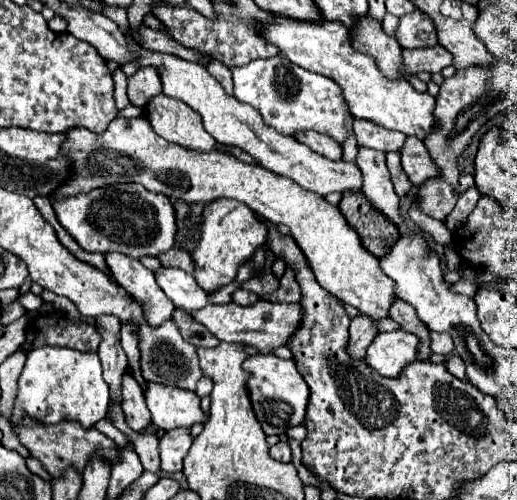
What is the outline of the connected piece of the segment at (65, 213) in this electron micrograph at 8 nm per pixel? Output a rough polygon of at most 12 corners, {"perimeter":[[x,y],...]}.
{"perimeter":[[104,186],[52,206],[86,252],[176,244],[170,198]]}

